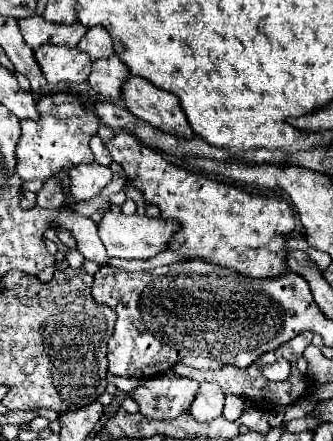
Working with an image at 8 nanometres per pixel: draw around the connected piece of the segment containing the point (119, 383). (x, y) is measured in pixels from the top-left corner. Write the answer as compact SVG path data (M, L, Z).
M107 372L107 382L115 384L121 392L133 390L133 386L139 384L139 380L135 380L135 378L121 378L121 376L113 376L113 374L109 374L109 372Z

